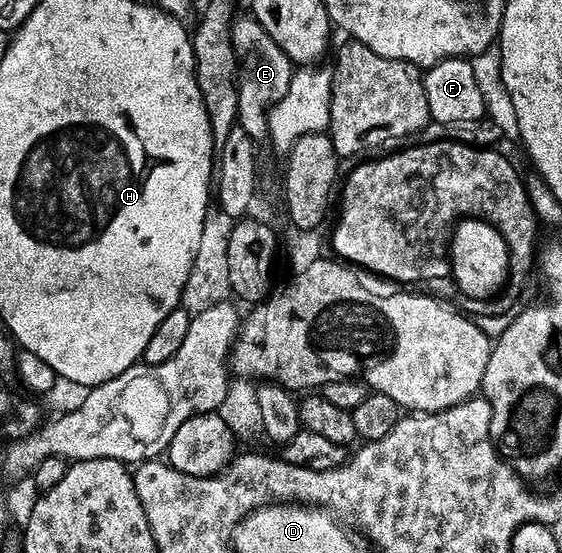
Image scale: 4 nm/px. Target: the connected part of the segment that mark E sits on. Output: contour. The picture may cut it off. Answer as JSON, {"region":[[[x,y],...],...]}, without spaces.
{"region":[[[250,16],[236,18],[230,28],[230,35],[236,48],[242,49],[242,46],[246,49],[245,53],[242,52],[238,68],[238,124],[243,129],[249,127],[247,133],[253,131],[250,137],[254,141],[261,141],[268,136],[269,111],[282,99],[290,85],[293,64],[278,43]]]}

